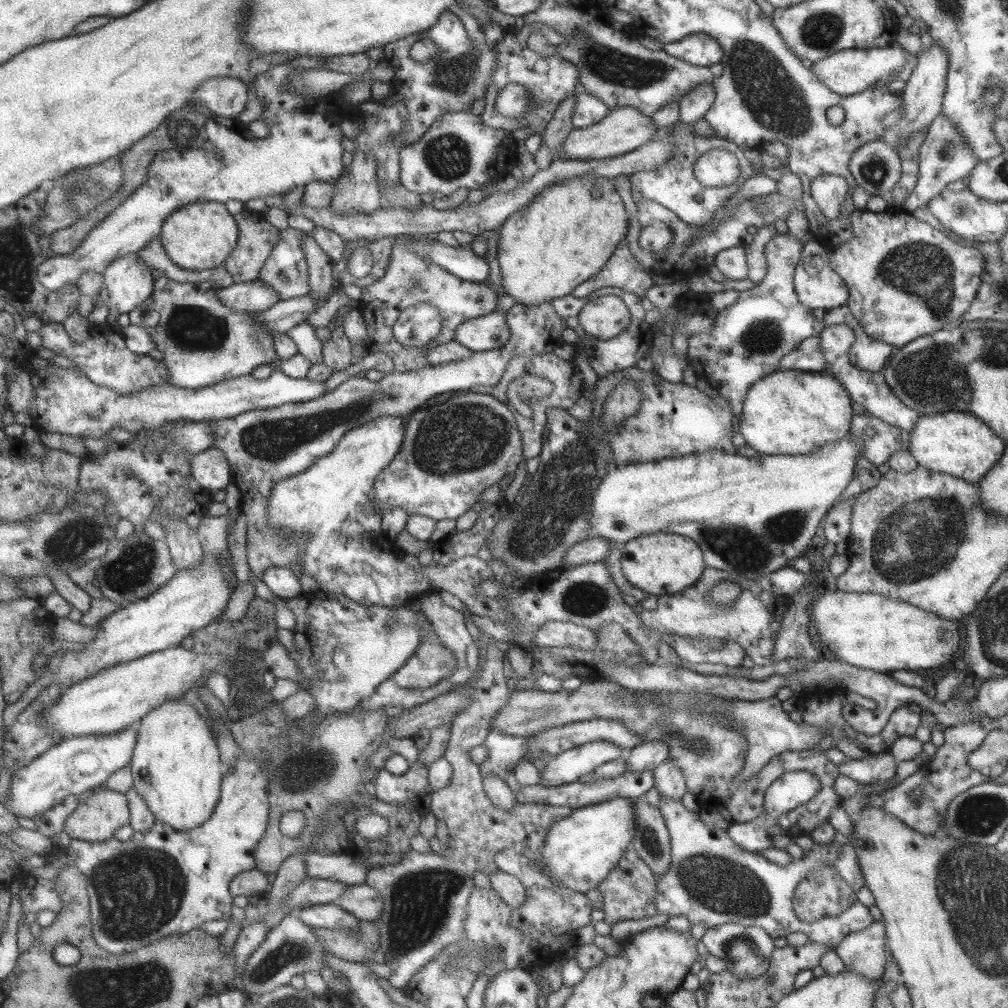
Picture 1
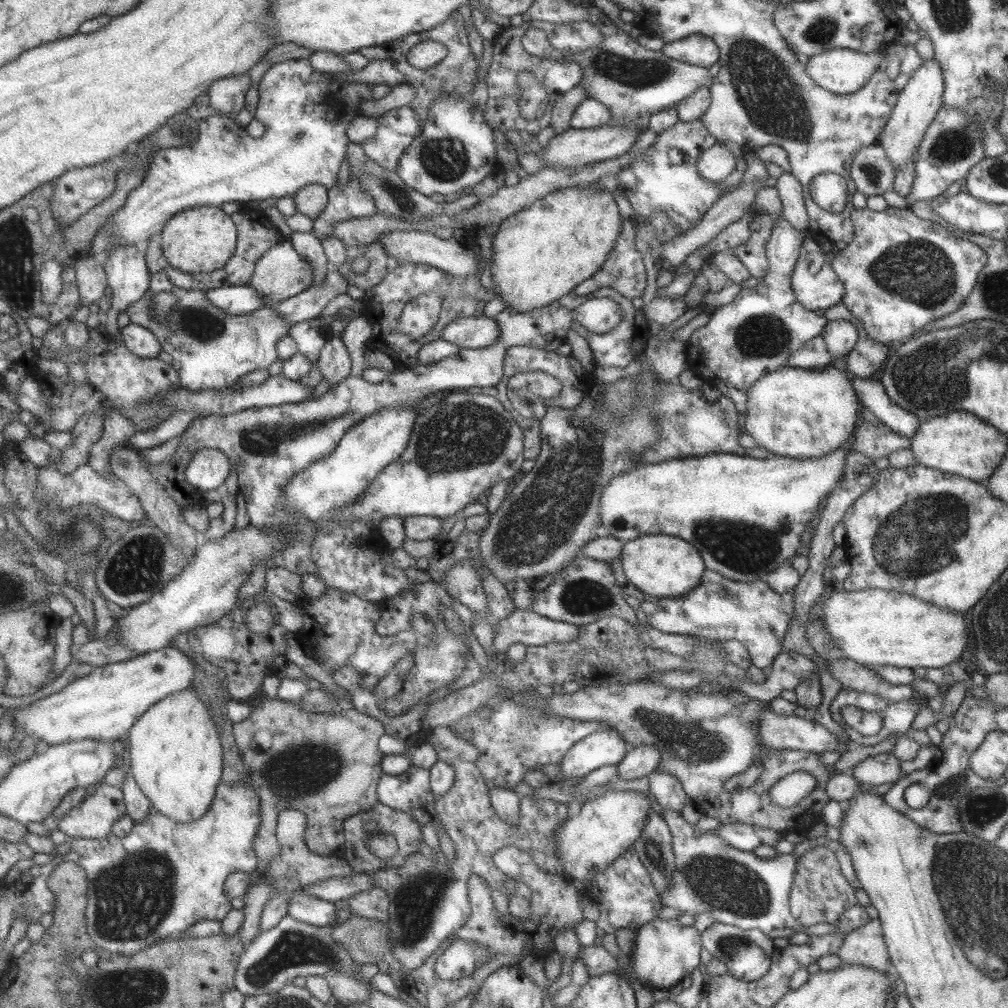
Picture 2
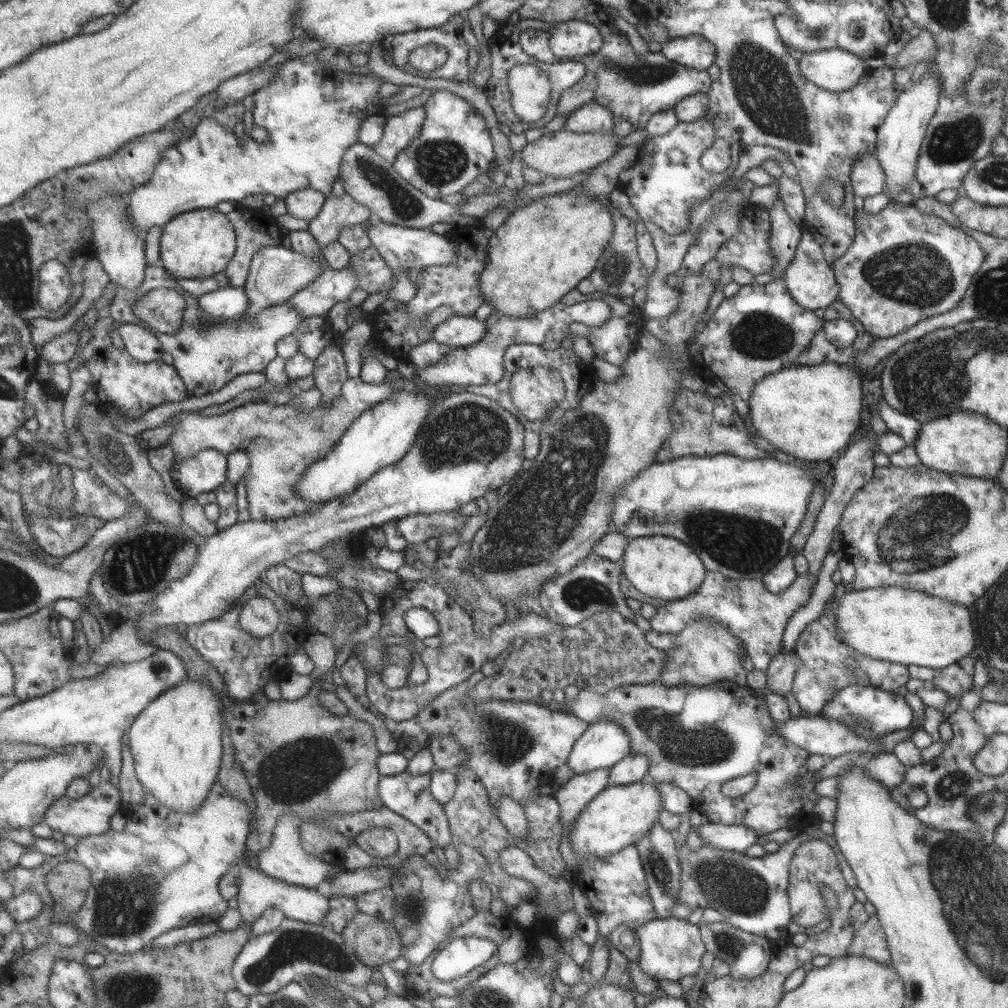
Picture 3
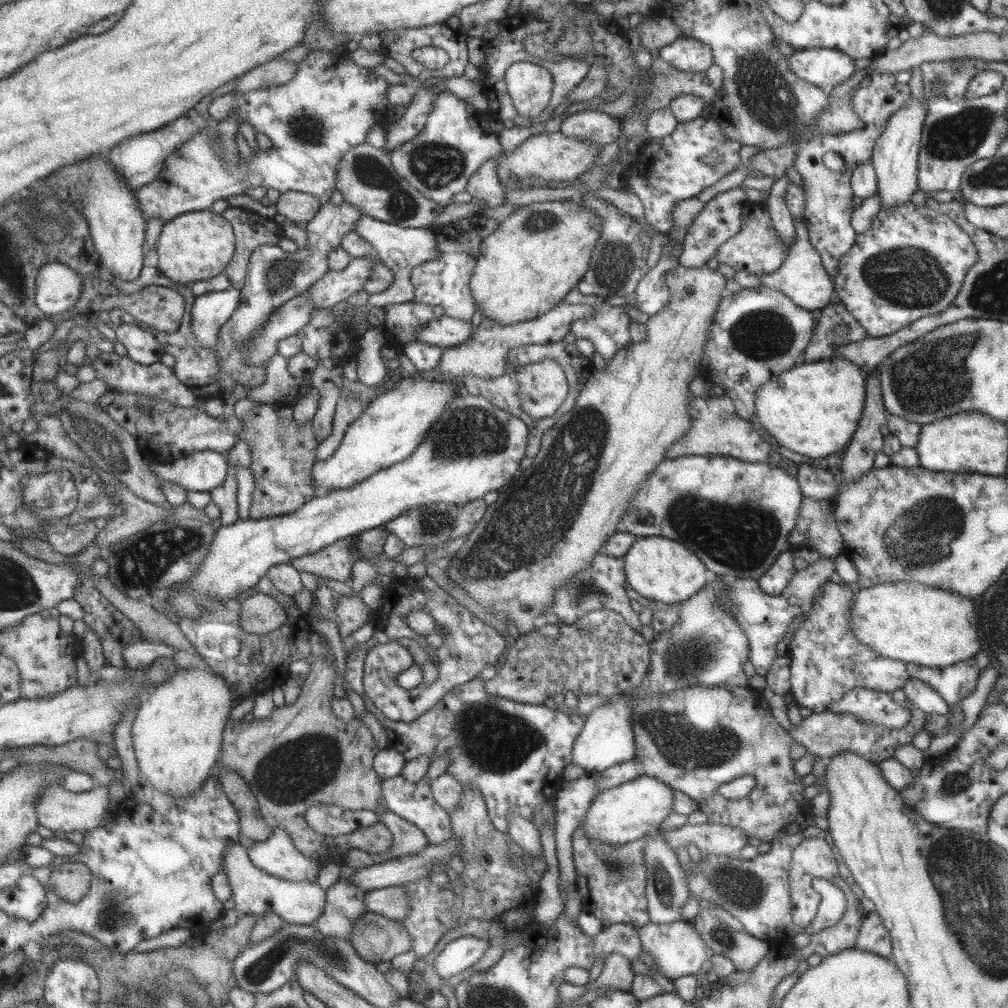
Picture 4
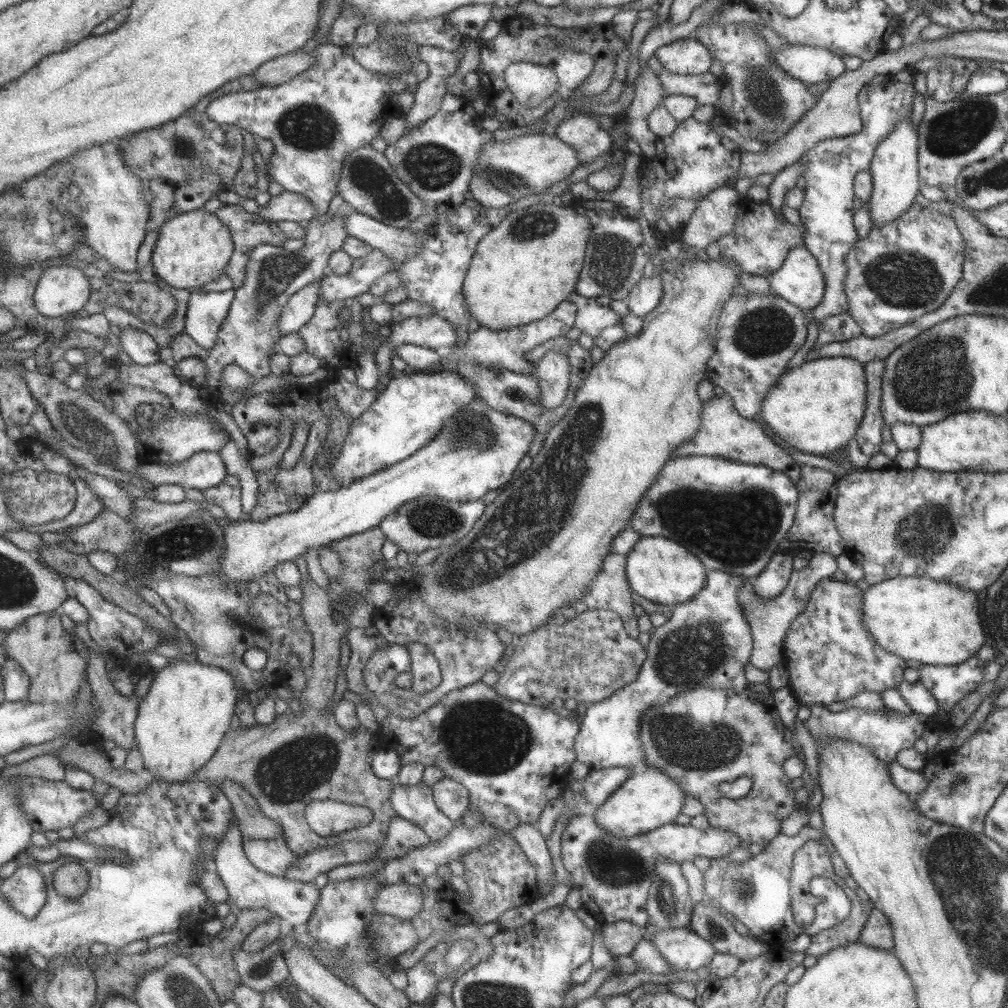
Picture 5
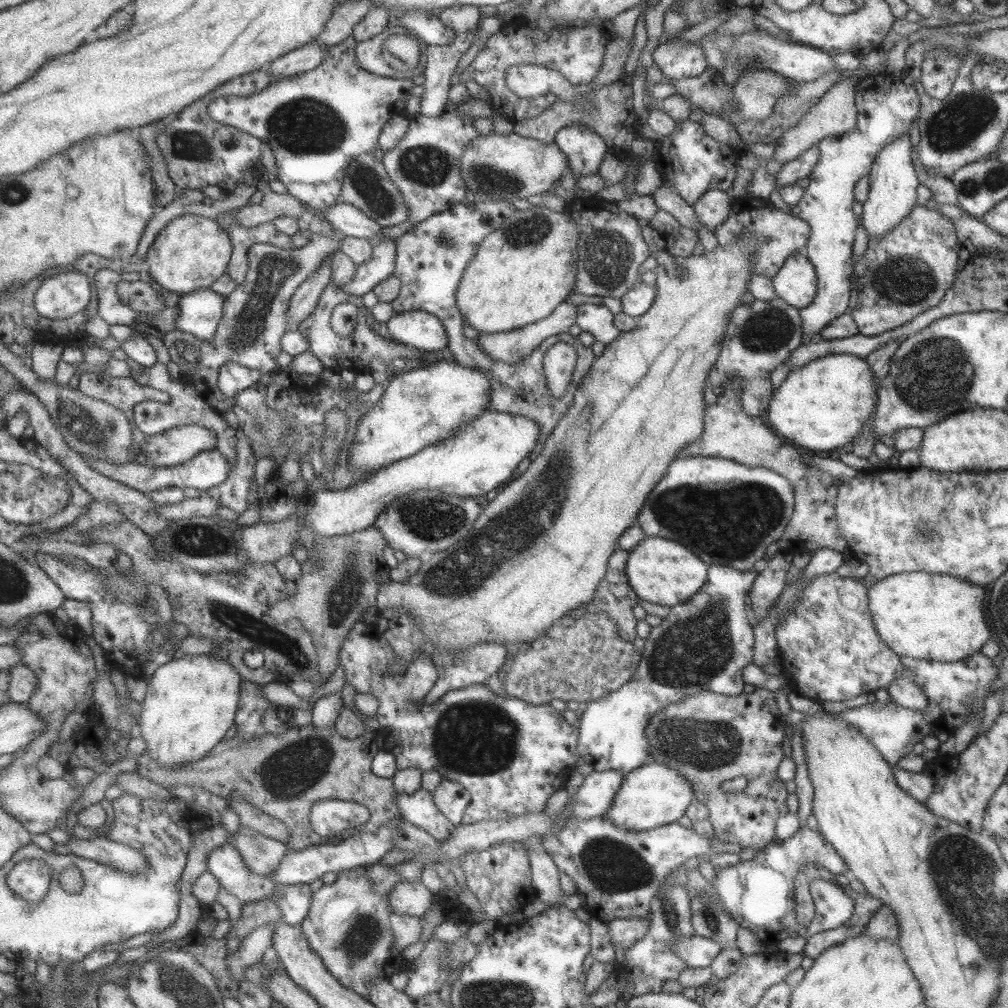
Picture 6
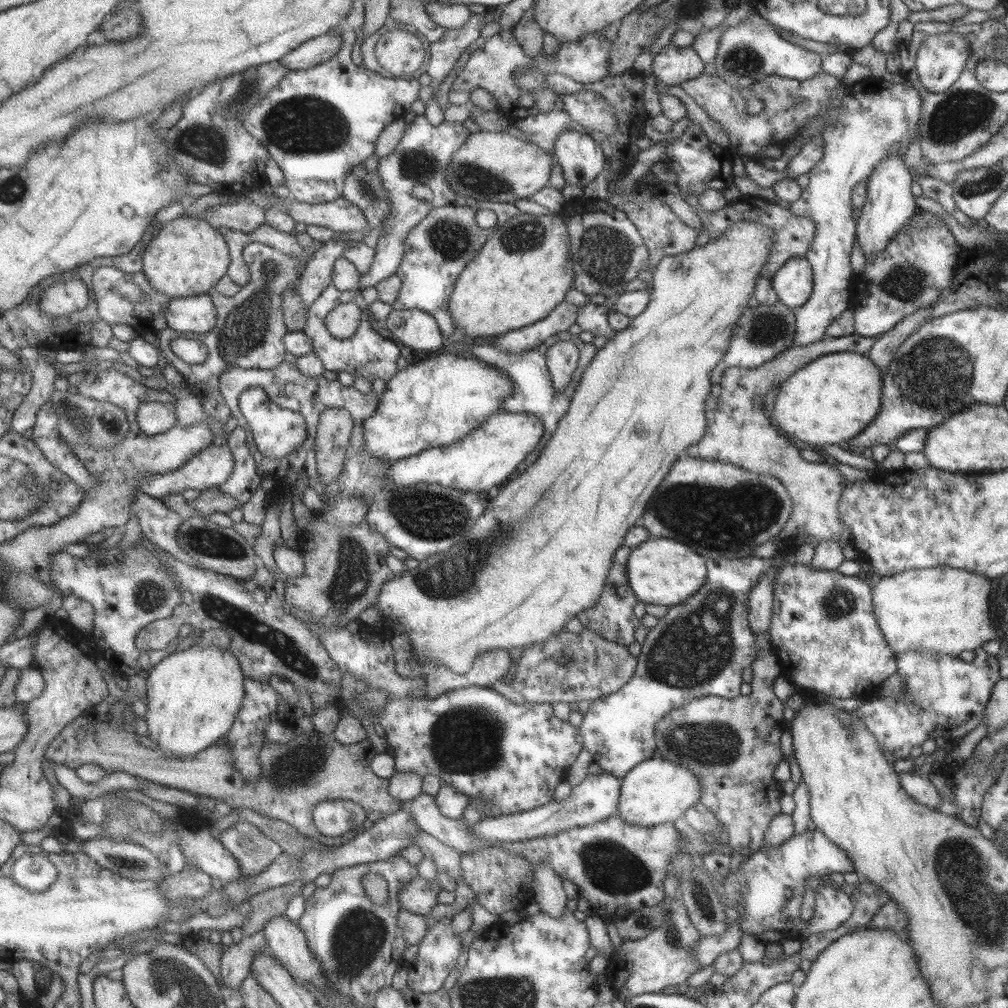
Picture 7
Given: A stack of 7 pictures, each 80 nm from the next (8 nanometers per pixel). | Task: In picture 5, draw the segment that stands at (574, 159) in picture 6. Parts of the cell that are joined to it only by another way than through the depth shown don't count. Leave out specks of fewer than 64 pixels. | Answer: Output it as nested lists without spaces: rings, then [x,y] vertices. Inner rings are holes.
[[[577,113],[565,118],[558,124],[554,135],[576,152],[579,166],[593,162],[602,153],[610,152],[610,136],[599,128],[594,115],[589,113]]]

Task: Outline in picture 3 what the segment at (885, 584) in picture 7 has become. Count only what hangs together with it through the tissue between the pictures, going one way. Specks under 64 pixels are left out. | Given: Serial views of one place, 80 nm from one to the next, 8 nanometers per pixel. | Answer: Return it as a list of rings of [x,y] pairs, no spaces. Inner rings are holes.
[[[908,587],[841,588],[836,608],[839,636],[860,655],[902,665],[941,669],[957,663],[975,648],[971,606],[945,602]]]

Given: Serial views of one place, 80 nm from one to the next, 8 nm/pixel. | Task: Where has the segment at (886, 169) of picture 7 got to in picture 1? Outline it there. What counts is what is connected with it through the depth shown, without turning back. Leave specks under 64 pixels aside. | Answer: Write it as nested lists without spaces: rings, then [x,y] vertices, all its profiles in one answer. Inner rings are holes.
[[[931,42],[927,52],[917,54],[917,64],[911,71],[904,88],[899,94],[900,117],[890,127],[883,129],[880,139],[887,145],[895,148],[900,144],[900,138],[909,137],[912,133],[925,130],[930,122],[942,112],[942,100],[946,87],[947,57],[944,50],[936,43]]]

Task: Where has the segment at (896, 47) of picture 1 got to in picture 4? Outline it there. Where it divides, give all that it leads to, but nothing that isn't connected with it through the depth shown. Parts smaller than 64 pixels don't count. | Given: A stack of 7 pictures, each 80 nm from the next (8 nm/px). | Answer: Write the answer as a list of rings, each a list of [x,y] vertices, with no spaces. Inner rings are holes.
[[[794,49],[786,59],[797,78],[821,89],[846,81],[856,69],[853,58],[833,49]]]

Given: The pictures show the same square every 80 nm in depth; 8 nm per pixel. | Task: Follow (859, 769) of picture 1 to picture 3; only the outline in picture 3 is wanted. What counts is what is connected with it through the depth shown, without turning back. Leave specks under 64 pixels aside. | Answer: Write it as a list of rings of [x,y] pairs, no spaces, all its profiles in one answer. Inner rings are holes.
[[[881,753],[873,759],[864,760],[863,770],[865,774],[891,789],[904,781],[907,768],[892,753]]]

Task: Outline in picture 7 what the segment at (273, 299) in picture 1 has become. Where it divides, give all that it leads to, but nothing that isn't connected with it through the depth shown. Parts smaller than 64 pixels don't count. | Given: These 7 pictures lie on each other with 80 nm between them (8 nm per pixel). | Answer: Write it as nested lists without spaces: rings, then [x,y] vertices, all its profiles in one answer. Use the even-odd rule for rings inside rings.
[[[210,293],[169,301],[164,315],[169,327],[179,332],[205,334],[215,328],[218,310]]]

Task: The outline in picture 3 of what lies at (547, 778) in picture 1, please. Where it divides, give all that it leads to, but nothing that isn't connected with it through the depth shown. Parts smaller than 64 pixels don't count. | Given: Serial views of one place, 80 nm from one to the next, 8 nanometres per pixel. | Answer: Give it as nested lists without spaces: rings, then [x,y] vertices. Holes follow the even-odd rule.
[[[609,718],[589,723],[587,730],[573,743],[565,762],[575,774],[609,769],[631,753],[629,736]]]

